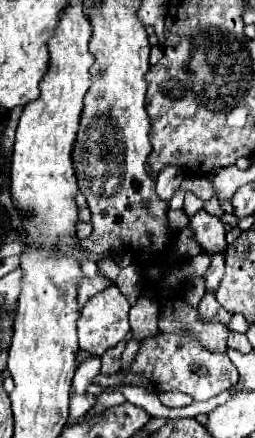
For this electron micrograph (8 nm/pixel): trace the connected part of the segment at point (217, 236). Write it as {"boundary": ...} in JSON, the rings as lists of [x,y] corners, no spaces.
{"boundary":[[[200,210],[190,220],[192,238],[202,248],[204,254],[222,254],[226,250],[226,228],[220,222],[218,216],[208,214],[206,210]]]}

